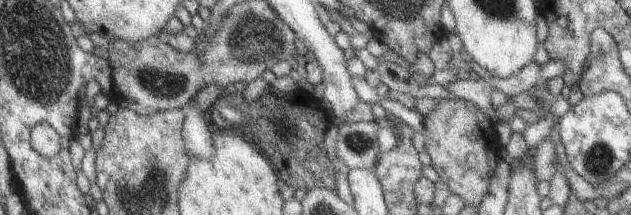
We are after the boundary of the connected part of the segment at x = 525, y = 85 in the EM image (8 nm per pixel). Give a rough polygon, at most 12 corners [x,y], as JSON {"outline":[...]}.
{"outline":[[535,60],[507,78],[491,77],[490,86],[512,97],[541,80],[544,65]]}

